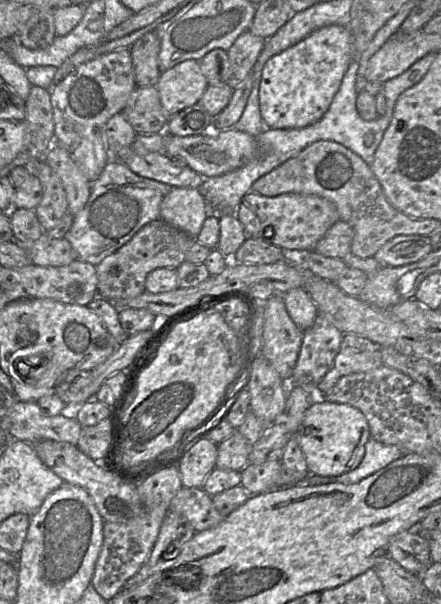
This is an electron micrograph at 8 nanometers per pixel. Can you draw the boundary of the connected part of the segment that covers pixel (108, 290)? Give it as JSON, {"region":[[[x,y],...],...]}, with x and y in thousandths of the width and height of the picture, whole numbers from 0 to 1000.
{"region":[[[367,363],[324,374],[283,406],[259,421],[240,425],[218,442],[222,490],[247,498],[268,498],[315,490],[329,482],[336,454],[358,444],[399,445],[420,432],[424,416],[447,401],[444,392],[383,373]]]}

